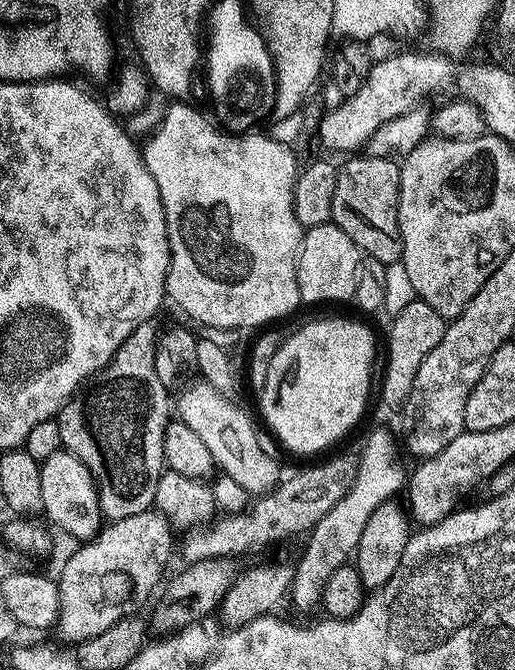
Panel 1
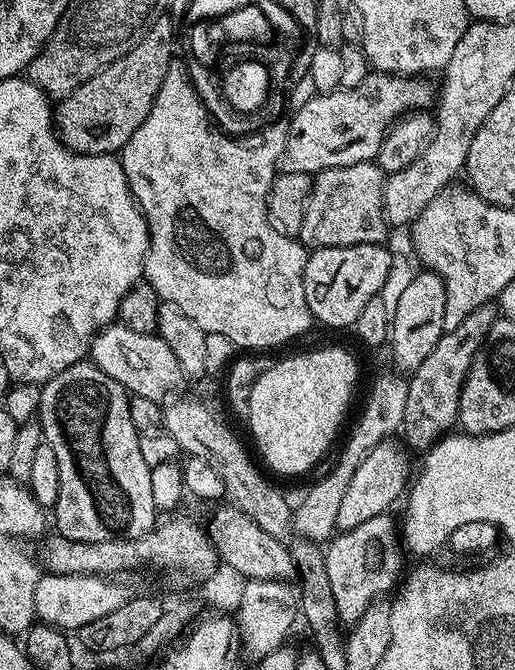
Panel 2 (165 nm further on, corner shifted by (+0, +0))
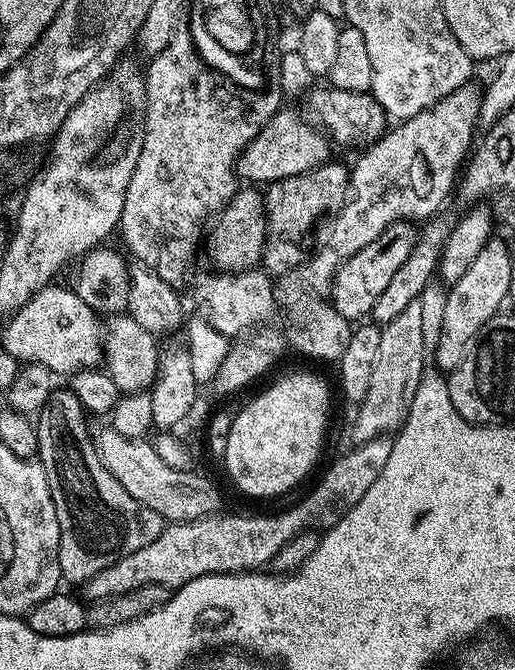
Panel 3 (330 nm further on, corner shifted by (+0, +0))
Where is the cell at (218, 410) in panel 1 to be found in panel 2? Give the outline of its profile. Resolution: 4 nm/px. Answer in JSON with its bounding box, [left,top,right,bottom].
[90,322,186,402]

